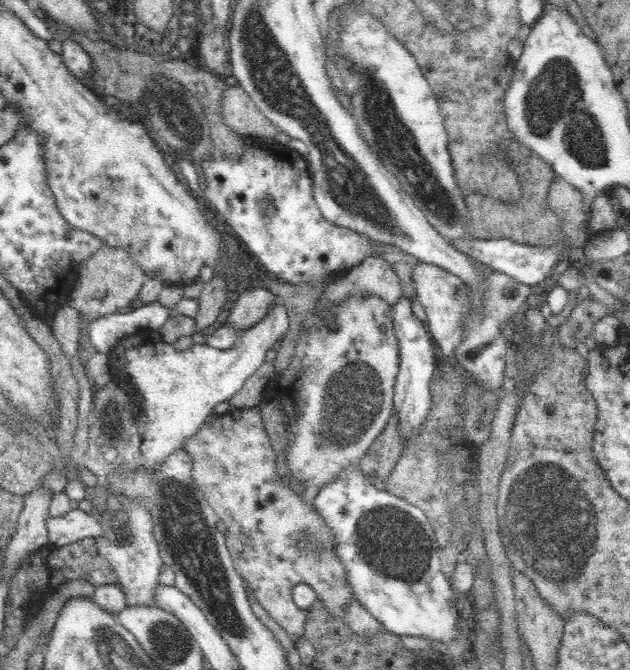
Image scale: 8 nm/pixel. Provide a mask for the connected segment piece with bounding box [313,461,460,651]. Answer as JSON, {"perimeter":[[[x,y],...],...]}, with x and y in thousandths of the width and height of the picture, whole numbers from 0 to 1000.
{"perimeter":[[[568,688],[559,691],[551,700],[546,700],[546,704],[537,713],[514,724],[498,745],[497,754],[502,764],[508,766],[508,773],[517,778],[517,784],[521,784],[527,801],[530,801],[533,830],[546,840],[549,861],[552,861],[552,873],[556,873],[556,879],[559,879],[560,891],[565,893],[603,931],[606,930],[611,940],[616,940],[619,945],[632,946],[633,949],[641,946],[671,949],[671,952],[681,952],[690,966],[705,972],[706,966],[717,958],[717,952],[727,946],[730,891],[721,884],[716,869],[705,860],[694,801],[671,761],[651,752],[644,745],[629,742],[621,734],[603,734],[600,725],[594,724],[594,721],[587,721],[587,718],[578,712],[578,706],[575,706]]]}

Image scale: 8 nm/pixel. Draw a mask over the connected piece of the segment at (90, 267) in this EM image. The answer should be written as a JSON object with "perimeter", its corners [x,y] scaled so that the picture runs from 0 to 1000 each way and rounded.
{"perimeter":[[[162,366],[137,391],[127,394],[122,406],[124,412],[111,436],[108,454],[124,467],[130,467],[140,479],[186,467],[206,457],[213,446],[221,445],[233,416],[229,404],[192,367]]]}

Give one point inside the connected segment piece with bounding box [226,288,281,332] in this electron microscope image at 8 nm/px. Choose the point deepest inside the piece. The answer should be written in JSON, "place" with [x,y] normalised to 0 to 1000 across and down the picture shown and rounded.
{"place":[403,452]}

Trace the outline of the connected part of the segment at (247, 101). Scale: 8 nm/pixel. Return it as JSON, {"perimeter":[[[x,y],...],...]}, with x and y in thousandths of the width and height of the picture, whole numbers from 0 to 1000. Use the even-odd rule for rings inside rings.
{"perimeter":[[[368,119],[354,137],[354,184],[387,206],[406,206],[435,213],[441,193],[413,169],[394,139]]]}

